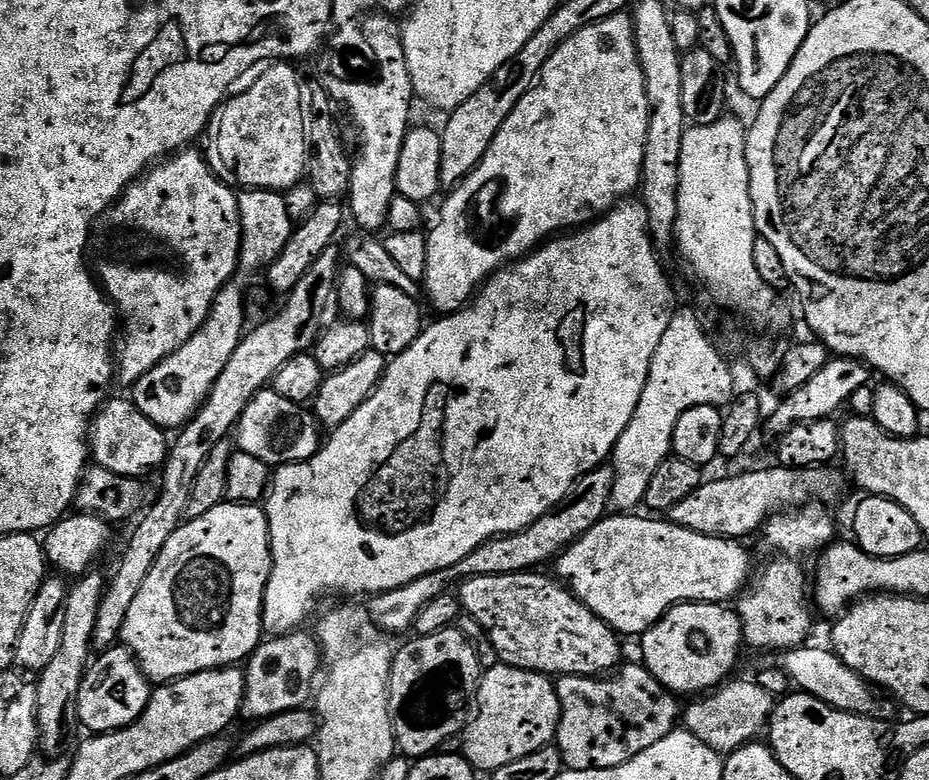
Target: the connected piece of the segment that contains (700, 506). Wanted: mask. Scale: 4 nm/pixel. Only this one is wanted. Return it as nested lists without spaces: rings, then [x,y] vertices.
[[[779,466],[771,467],[772,468],[760,468],[757,470],[757,472],[740,472],[737,474],[737,476],[728,476],[725,478],[725,480],[712,480],[709,482],[709,484],[708,481],[701,483],[700,487],[694,490],[694,494],[690,494],[690,498],[682,498],[682,502],[678,502],[676,506],[668,509],[666,513],[667,519],[671,520],[673,524],[677,524],[683,528],[689,528],[698,534],[706,534],[707,536],[722,536],[725,540],[740,540],[741,538],[745,538],[744,536],[750,535],[751,532],[759,533],[765,521],[777,514],[783,513],[785,510],[796,510],[800,507],[814,503],[817,503],[821,506],[829,506],[828,504],[832,504],[835,502],[835,500],[840,500],[844,496],[844,480],[846,484],[846,476],[839,467],[837,467],[838,469],[836,469],[836,466],[817,466],[815,468],[782,468]]]

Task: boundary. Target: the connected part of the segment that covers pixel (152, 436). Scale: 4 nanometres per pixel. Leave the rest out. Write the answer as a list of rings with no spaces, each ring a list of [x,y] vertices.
[[[131,399],[112,400],[101,407],[92,417],[88,429],[90,456],[99,467],[110,470],[114,474],[144,478],[147,472],[163,469],[168,460],[170,440],[165,429],[156,425],[142,414]]]

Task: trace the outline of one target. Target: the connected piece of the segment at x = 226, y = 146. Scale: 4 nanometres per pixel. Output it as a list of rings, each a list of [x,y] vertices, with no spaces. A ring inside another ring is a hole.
[[[276,62],[267,68],[245,92],[237,91],[219,109],[216,152],[241,189],[288,192],[307,173],[308,143],[302,119],[301,79],[296,76],[295,67],[286,62]]]

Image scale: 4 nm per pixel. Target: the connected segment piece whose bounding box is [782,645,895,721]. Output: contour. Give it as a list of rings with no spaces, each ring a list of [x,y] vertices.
[[[801,646],[789,649],[783,656],[783,671],[788,673],[789,679],[809,696],[818,697],[840,712],[854,713],[856,716],[868,716],[872,719],[893,719],[895,703],[889,697],[876,694],[877,689],[864,677],[846,666],[842,659],[827,647]]]

